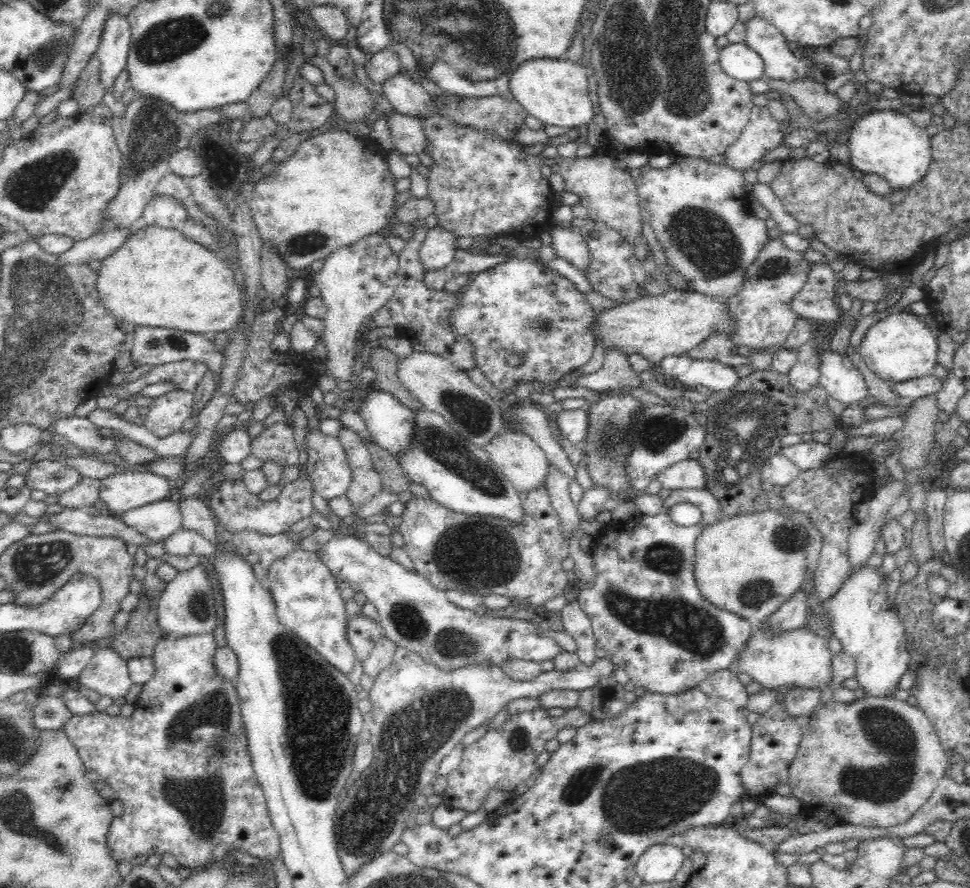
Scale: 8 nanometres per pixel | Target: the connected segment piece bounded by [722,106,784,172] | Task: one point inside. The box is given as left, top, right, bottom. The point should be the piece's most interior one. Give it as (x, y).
(762, 134)

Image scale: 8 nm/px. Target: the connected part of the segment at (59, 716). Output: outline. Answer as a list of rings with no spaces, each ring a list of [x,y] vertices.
[[[39,696],[32,707],[32,718],[42,731],[60,730],[72,716],[62,699],[56,696]]]

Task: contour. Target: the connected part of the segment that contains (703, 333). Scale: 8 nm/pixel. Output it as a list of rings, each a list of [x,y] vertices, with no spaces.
[[[671,289],[668,294],[656,298],[642,298],[630,303],[619,303],[615,308],[605,309],[597,314],[591,325],[591,334],[595,336],[595,345],[598,339],[602,341],[605,352],[608,350],[619,350],[624,355],[640,354],[656,366],[662,358],[668,355],[680,355],[698,346],[701,341],[706,340],[713,331],[722,331],[728,337],[732,337],[735,322],[731,320],[727,304],[720,302],[718,298],[708,297],[700,292],[684,292]]]

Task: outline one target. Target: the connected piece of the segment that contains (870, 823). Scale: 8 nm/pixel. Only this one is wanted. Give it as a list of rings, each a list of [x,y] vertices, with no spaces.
[[[866,693],[862,698],[856,698],[856,700],[850,703],[840,703],[836,700],[831,700],[820,704],[808,714],[808,717],[808,728],[802,737],[789,772],[789,786],[792,788],[793,795],[801,800],[803,804],[802,815],[805,817],[821,818],[822,822],[826,822],[829,827],[841,823],[880,828],[904,824],[922,808],[924,802],[930,798],[940,778],[945,776],[947,757],[941,746],[937,730],[930,722],[930,719],[924,714],[923,710],[920,710],[917,706],[910,705],[906,701],[897,700],[893,697],[870,696]]]

